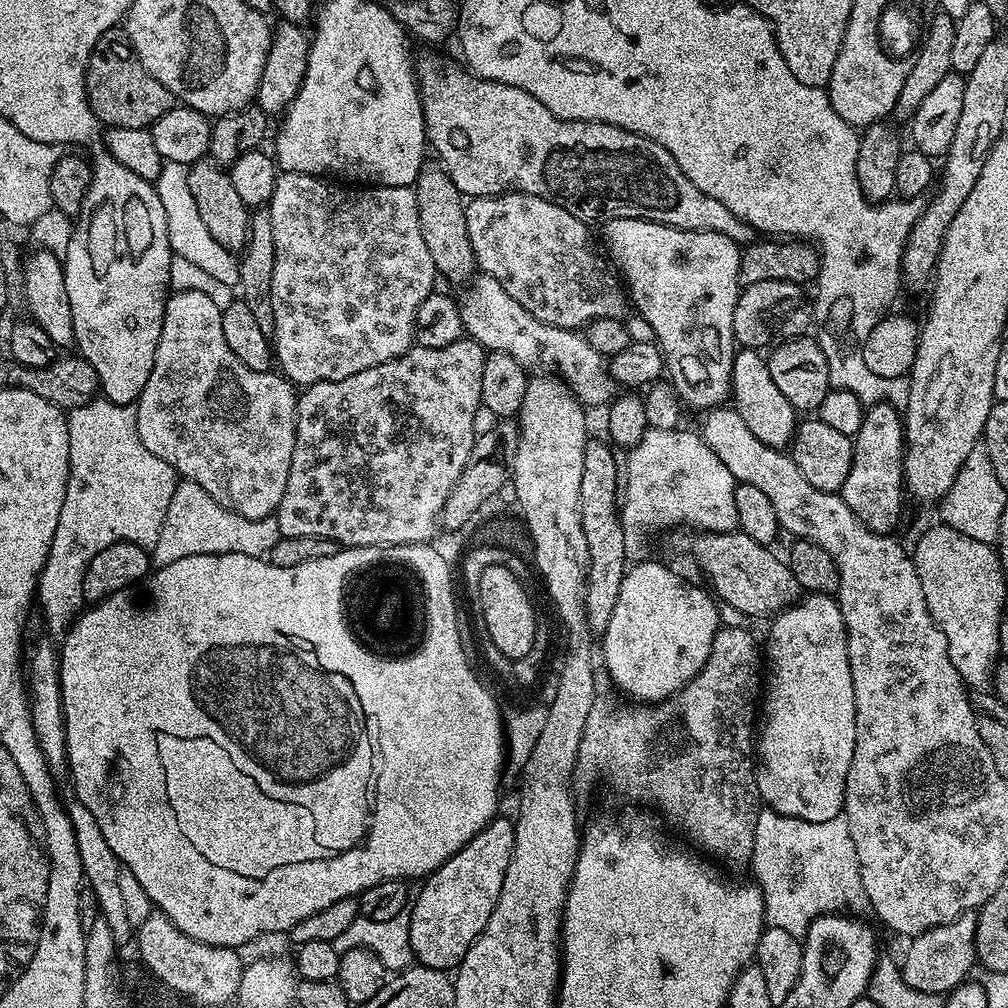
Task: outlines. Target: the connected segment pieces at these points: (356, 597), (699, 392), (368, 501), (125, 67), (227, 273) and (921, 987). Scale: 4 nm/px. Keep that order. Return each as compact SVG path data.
M380 566L355 581L356 593L350 596L350 627L364 647L389 658L403 658L416 651L424 638L426 601L420 581L403 566Z
M618 218L607 221L603 228L603 247L606 252L608 247L607 255L615 271L622 277L631 303L632 300L636 303L635 311L652 327L660 351L664 353L666 372L677 396L687 407L688 404L703 410L721 407L732 390L732 367L738 351L734 334L734 306L742 287L741 245L735 244L721 232L682 230L649 220Z
M462 338L441 348L413 346L406 354L390 362L370 366L370 370L358 370L358 374L350 374L350 378L307 385L296 401L296 442L294 458L290 460L290 478L286 480L286 494L282 494L282 502L274 513L280 527L280 535L290 538L321 536L324 540L333 540L338 546L374 546L377 550L387 548L390 544L426 544L435 541L436 524L438 528L444 503L450 498L458 478L462 478L464 467L472 458L472 447L476 445L474 410L482 407L480 395L485 355L486 349L471 338Z
M119 27L110 29L94 46L88 59L88 69L84 79L86 94L94 114L99 118L101 125L108 128L146 128L151 129L162 114L166 114L174 107L174 98L154 74L142 66L136 57L136 51L128 40L127 31Z
M165 162L162 174L158 174L154 181L158 198L162 198L162 206L166 210L166 226L173 253L220 284L239 285L240 261L237 253L226 250L226 246L222 246L222 242L216 241L210 235L210 230L206 230L202 218L198 218L198 206L194 202L194 194L190 194L188 185L188 170L189 165Z
M963 912L957 920L911 937L908 953L902 959L907 986L926 994L947 994L969 979L968 971L976 959L976 912Z

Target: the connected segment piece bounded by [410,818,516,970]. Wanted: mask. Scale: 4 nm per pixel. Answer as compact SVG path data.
M494 818L490 823L485 826L475 836L469 844L462 846L460 852L454 853L451 858L445 862L441 868L436 869L431 876L427 877L423 881L424 884L420 888L420 893L415 893L414 903L410 908L410 946L412 947L412 954L417 965L423 966L425 968L438 968L441 970L452 970L457 967L463 961L463 956L467 954L470 950L472 944L476 939L484 932L484 927L487 922L490 921L490 916L494 913L495 904L499 900L499 894L502 892L503 878L506 877L507 867L510 866L510 858L512 857L512 851L514 850L514 838L516 837L516 826L511 819L500 820L501 818Z

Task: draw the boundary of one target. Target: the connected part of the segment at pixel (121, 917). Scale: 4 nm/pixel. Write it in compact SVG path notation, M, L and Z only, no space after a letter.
M70 786L65 788L66 790L63 789L60 794L61 804L71 818L72 828L75 830L81 873L95 897L98 898L102 918L110 926L117 947L124 948L124 945L127 943L129 945L133 941L134 925L129 922L123 905L122 890L118 885L118 874L122 865L110 846L107 845L106 838L103 837L102 830L99 829L98 822L94 819L94 814L91 814L90 810L82 805L74 788Z

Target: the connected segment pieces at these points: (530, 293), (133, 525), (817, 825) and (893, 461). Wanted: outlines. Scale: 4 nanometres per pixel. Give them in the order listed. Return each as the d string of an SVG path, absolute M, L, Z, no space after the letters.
M503 192L500 196L473 196L466 204L466 230L470 238L470 246L474 250L477 269L479 269L483 275L498 281L502 286L502 290L506 290L506 294L510 294L510 298L514 298L514 302L518 302L518 306L522 306L531 316L538 318L543 324L549 324L555 328L584 330L587 329L589 324L593 321L610 319L612 317L620 318L625 315L625 289L622 287L617 273L610 267L609 261L602 255L598 244L598 249L596 249L596 244L592 241L593 229L589 227L589 225L581 222L578 218L574 218L574 214L570 214L570 210L562 210L562 206L554 206L552 200L547 200L541 196L531 196L525 192Z
M97 398L67 413L66 431L70 434L66 498L62 502L62 514L58 514L58 530L54 530L54 542L46 558L46 566L38 577L38 604L44 607L48 632L56 642L64 641L78 613L85 607L84 575L90 562L94 562L94 554L102 554L106 546L114 546L118 542L130 542L145 550L155 548L178 483L170 462L162 462L162 458L150 454L150 450L142 446L133 405L115 404L113 400Z
M771 810L760 811L758 826L754 826L751 868L756 875L754 883L764 899L765 921L773 928L786 930L786 934L803 938L820 916L860 914L863 908L869 907L868 895L862 886L858 850L854 850L854 838L850 838L848 820L842 814L830 818L830 822L806 822Z
M887 402L871 405L862 418L862 426L852 442L852 465L838 495L874 534L893 535L904 512L904 421L901 409Z

